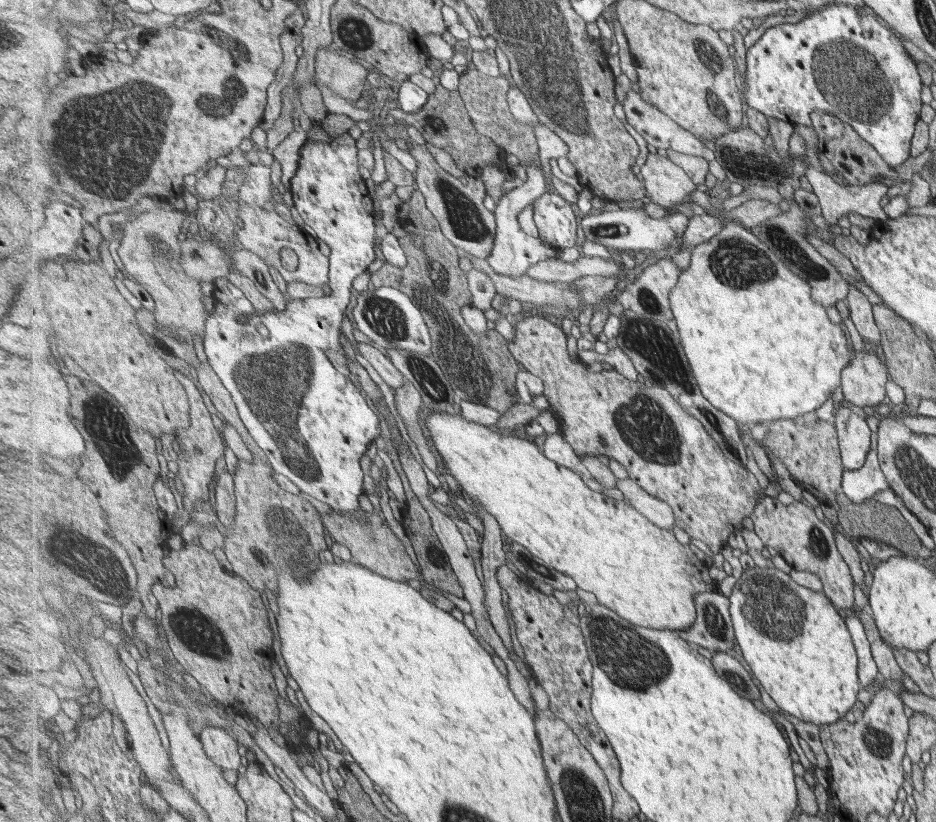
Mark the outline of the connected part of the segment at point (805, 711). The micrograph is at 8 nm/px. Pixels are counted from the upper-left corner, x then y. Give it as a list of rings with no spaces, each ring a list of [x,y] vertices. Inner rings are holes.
[[[778,570],[776,576],[780,578],[780,582],[788,588],[796,588],[802,596],[804,602],[808,606],[808,614],[806,614],[806,624],[804,624],[804,634],[798,636],[796,640],[776,640],[764,632],[760,632],[748,614],[750,602],[756,594],[746,594],[742,590],[742,586],[738,586],[736,581],[731,595],[729,596],[732,606],[730,606],[730,614],[732,614],[732,622],[734,622],[734,630],[737,633],[739,642],[739,651],[746,658],[751,670],[759,679],[759,683],[763,685],[765,690],[774,698],[775,702],[782,710],[798,717],[799,719],[815,723],[817,725],[834,724],[845,718],[846,714],[852,711],[852,708],[858,704],[858,696],[860,696],[860,676],[858,676],[858,652],[856,652],[856,644],[854,638],[850,634],[850,628],[846,624],[846,619],[840,612],[839,607],[834,601],[823,591],[814,591],[806,587],[800,586],[790,578],[789,574]]]

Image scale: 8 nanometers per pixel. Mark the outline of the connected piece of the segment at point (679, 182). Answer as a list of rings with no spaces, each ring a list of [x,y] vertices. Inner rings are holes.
[[[651,149],[642,167],[642,174],[652,202],[658,202],[664,207],[674,208],[676,203],[687,200],[690,192],[698,188],[686,169],[670,156],[662,156],[654,149]]]

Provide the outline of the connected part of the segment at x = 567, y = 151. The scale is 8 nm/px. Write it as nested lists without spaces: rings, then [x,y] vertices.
[[[541,123],[537,126],[537,134],[541,141],[540,158],[542,158],[542,162],[544,162],[544,174],[548,181],[548,185],[550,186],[550,191],[553,191],[553,173],[549,160],[552,160],[552,158],[562,158],[562,156],[571,157],[572,148],[569,146],[569,143],[557,134],[556,131],[552,130],[550,127],[546,127],[545,125],[546,124]]]

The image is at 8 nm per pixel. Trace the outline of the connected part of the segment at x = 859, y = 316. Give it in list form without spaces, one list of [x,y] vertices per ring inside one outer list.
[[[856,284],[851,286],[850,295],[847,298],[851,317],[859,333],[866,339],[866,343],[870,347],[875,347],[881,343],[881,335],[874,321],[874,304],[870,302],[870,298]]]

